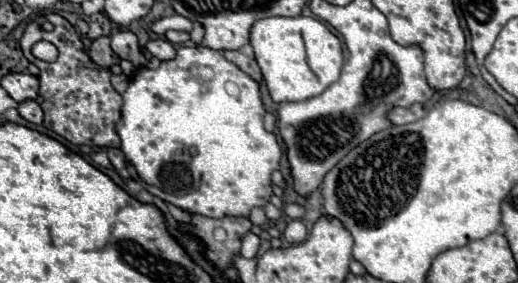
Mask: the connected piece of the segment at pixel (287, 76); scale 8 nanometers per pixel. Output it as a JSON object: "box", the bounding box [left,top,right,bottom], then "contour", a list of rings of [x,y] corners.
{"box":[250,16,344,104],"contour":[[[272,16],[256,20],[250,32],[250,44],[276,104],[300,102],[322,94],[338,80],[344,62],[340,40],[320,20],[308,16]]]}

